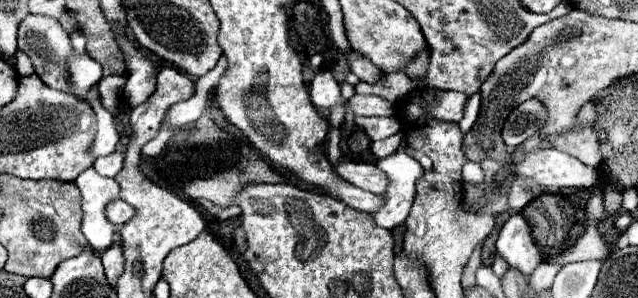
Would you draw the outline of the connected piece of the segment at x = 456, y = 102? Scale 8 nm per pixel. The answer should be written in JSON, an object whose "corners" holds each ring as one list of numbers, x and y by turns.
{"corners":[[440,91,438,97,432,101,432,105,428,107,428,113,436,119,458,123,462,119,462,111,464,111,466,101,468,101,468,97,464,97,456,91]]}

